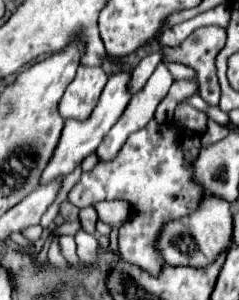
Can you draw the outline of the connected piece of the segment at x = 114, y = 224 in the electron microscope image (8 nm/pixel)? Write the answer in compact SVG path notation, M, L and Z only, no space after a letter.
M114 200L114 202L98 202L98 204L94 204L94 208L98 210L98 218L102 222L110 224L110 228L112 228L110 248L119 259L122 259L118 250L118 228L124 224L124 218L130 214L130 204L124 200Z

